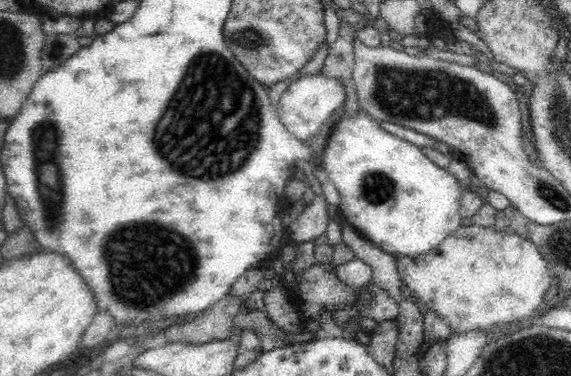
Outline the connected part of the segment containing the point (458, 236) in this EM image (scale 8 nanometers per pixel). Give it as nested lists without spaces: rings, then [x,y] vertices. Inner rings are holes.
[[[471,222],[427,254],[399,257],[396,265],[404,285],[449,323],[454,334],[472,330],[487,333],[498,325],[533,315],[551,284],[545,260],[529,240]]]

